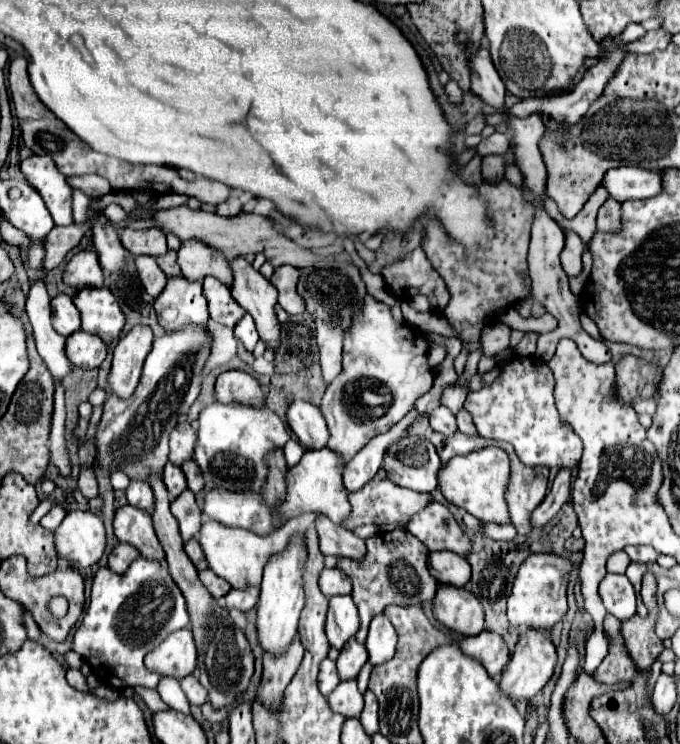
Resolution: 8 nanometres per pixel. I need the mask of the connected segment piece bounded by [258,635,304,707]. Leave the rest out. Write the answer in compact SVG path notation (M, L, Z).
M298 635L294 637L290 647L282 655L264 653L264 675L262 675L262 683L258 687L258 699L264 705L272 707L272 705L280 703L282 693L288 687L288 683L292 681L294 673L298 671L302 657L304 657L304 647L302 647Z

